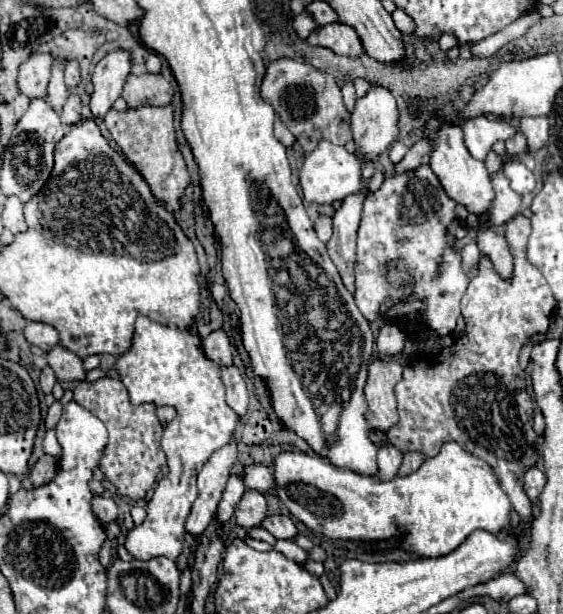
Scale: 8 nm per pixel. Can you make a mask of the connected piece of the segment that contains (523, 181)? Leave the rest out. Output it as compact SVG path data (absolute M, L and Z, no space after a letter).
M509 162L503 166L503 174L507 176L507 180L511 182L511 188L517 194L529 194L535 190L535 176L531 170L527 170L525 164L521 162Z

